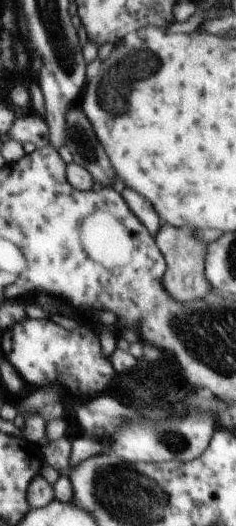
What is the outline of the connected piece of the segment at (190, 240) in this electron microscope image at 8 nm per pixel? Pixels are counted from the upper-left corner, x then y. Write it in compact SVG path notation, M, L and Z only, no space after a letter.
M169 223L154 235L157 247L164 253L164 259L167 261L167 269L164 273L165 291L177 299L177 301L188 302L205 297L209 297L215 290L205 277L205 253L209 243L201 243L199 239L193 237L193 229L177 229Z

